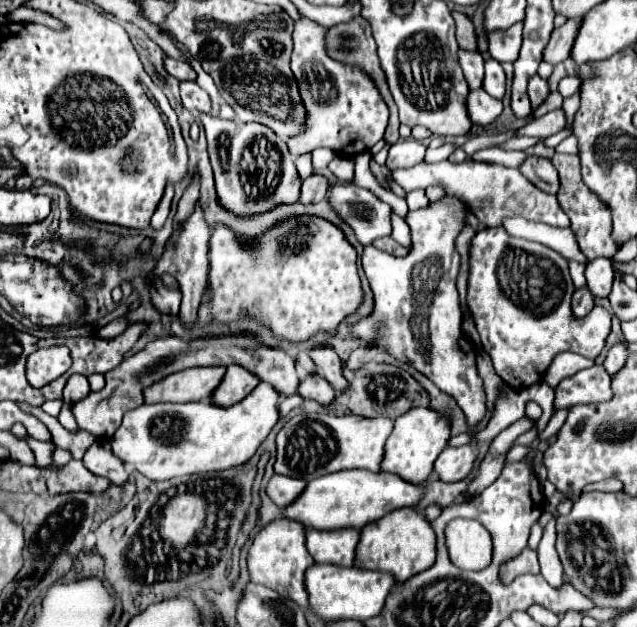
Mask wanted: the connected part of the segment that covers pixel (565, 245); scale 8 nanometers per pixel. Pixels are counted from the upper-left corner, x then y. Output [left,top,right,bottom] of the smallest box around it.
[503,219,587,263]

